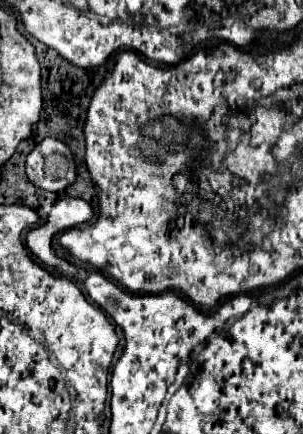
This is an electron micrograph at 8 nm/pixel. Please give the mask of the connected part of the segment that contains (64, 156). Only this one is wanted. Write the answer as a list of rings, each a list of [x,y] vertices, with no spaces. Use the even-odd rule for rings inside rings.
[[[45,138],[27,156],[27,178],[41,190],[63,192],[75,182],[75,174],[71,150],[57,138]]]

